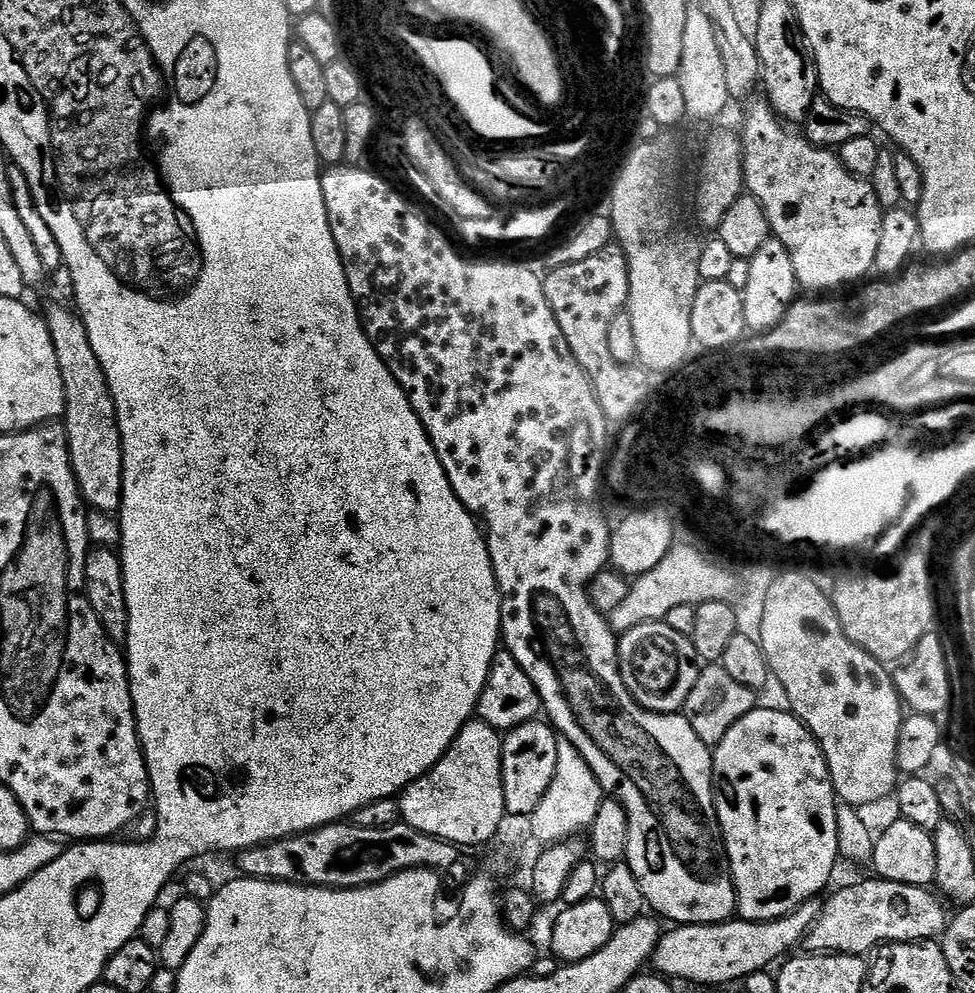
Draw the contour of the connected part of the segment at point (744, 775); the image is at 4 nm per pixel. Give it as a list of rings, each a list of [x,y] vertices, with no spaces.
[[[757,706],[734,724],[713,749],[712,786],[716,798],[716,817],[720,820],[720,831],[724,833],[724,851],[728,853],[728,867],[732,869],[732,881],[736,887],[736,906],[741,920],[777,920],[789,916],[798,906],[815,900],[820,891],[832,880],[836,862],[841,859],[838,844],[838,797],[832,785],[830,770],[816,736],[791,711]]]

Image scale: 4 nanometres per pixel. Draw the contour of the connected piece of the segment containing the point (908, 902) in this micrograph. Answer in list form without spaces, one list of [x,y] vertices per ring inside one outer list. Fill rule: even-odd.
[[[871,879],[861,884],[848,884],[838,889],[828,901],[823,901],[818,918],[802,941],[809,953],[839,952],[845,956],[858,956],[889,942],[906,944],[931,940],[948,927],[950,912],[944,909],[945,901],[935,891],[902,882]]]

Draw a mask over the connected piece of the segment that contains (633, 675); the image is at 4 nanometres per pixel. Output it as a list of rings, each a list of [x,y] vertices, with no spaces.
[[[663,622],[644,623],[623,633],[618,647],[622,682],[626,682],[626,690],[630,690],[635,700],[651,712],[679,713],[686,698],[690,698],[690,690],[694,690],[694,682],[698,682],[702,667],[692,637],[670,630],[670,626]]]

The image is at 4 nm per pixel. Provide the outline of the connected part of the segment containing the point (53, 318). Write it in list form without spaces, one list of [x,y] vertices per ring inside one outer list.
[[[63,304],[49,305],[43,318],[50,330],[50,342],[54,342],[54,354],[58,354],[58,370],[62,370],[62,386],[66,390],[62,423],[68,432],[68,453],[76,485],[89,509],[116,514],[124,489],[124,451],[114,398],[102,362],[98,362],[98,354],[94,354],[94,346],[90,346],[90,334],[86,334],[83,318]]]

